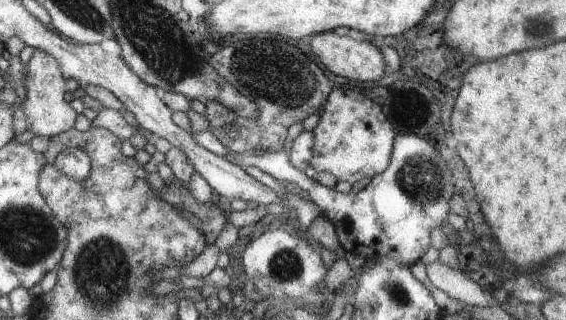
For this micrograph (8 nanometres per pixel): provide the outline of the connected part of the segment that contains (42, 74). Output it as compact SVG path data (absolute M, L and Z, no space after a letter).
M36 49L26 67L27 101L23 104L23 110L28 114L27 126L34 132L34 136L50 138L74 126L77 113L73 108L74 103L65 101L66 78L63 76L61 67L62 65L55 57L41 49Z

